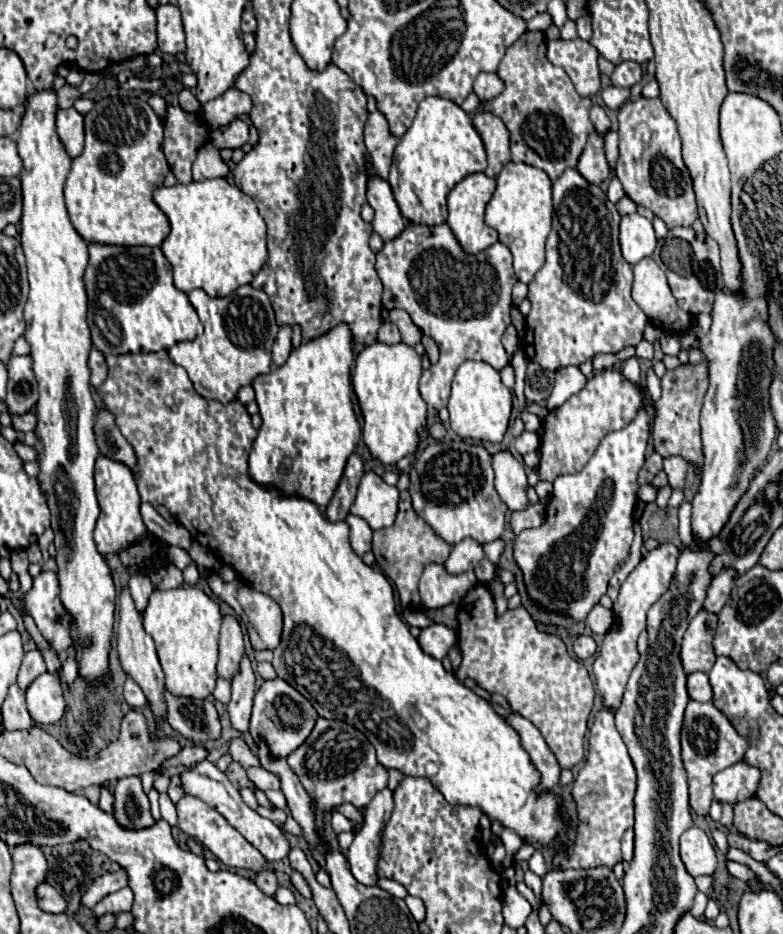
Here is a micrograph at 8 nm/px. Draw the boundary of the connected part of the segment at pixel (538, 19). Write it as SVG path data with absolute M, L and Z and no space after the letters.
M543 12L543 14L539 14L539 16L535 16L535 18L531 18L531 20L527 22L527 30L541 30L541 32L545 32L551 22L553 22L553 20L551 20L549 12Z

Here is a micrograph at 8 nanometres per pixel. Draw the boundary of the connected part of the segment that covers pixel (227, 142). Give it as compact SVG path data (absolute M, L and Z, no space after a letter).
M233 120L231 126L227 128L227 132L211 132L211 138L209 142L215 146L215 148L241 148L249 138L249 126L247 122L243 120Z

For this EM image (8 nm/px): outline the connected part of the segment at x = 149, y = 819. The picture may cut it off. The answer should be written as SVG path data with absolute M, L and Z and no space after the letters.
M137 776L121 778L115 786L115 818L125 828L149 828L155 824L147 794Z

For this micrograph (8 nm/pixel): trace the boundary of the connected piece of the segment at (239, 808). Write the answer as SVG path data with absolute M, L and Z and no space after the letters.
M203 760L203 762L197 762L193 766L193 770L189 772L181 772L179 774L181 778L181 788L185 794L189 796L197 796L201 798L203 802L207 802L211 808L215 808L233 828L237 828L267 860L283 860L287 854L289 854L289 842L287 838L283 836L281 828L277 824L273 824L271 820L259 816L255 810L251 810L243 800L241 800L241 794L239 790L227 780L227 776L215 766L211 764L209 760Z

